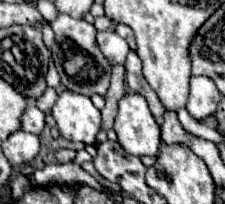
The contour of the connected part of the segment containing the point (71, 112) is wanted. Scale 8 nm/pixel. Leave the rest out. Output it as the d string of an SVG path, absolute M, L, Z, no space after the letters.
M64 90L52 108L52 116L66 140L92 146L96 144L96 136L102 126L102 114L88 96Z

